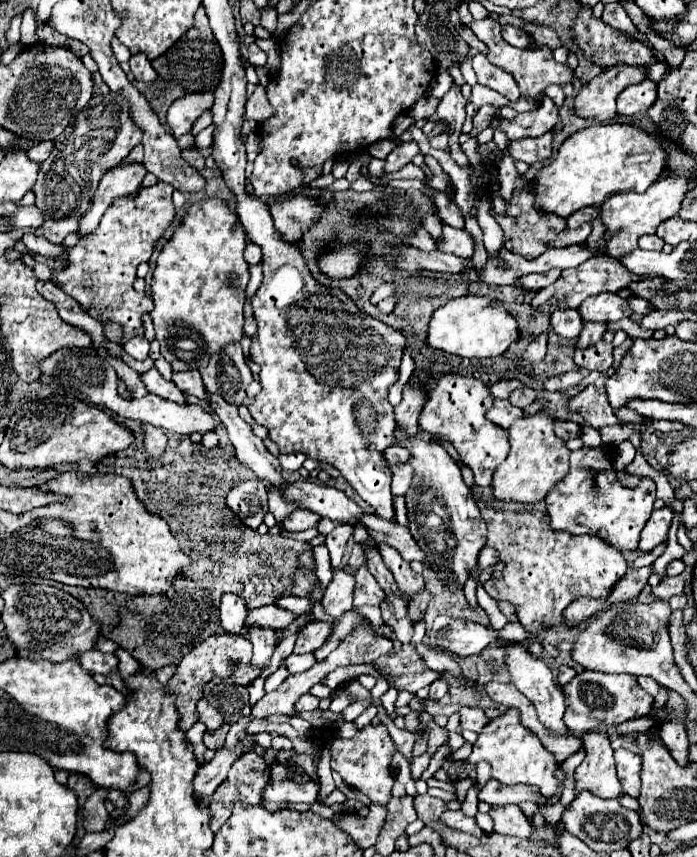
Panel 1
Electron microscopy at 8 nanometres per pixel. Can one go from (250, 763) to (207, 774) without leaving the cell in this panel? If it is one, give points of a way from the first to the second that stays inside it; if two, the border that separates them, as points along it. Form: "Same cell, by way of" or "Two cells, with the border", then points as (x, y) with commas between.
Two cells, with the border (207, 807), (214, 791), (226, 780), (232, 765), (243, 754), (251, 751)

